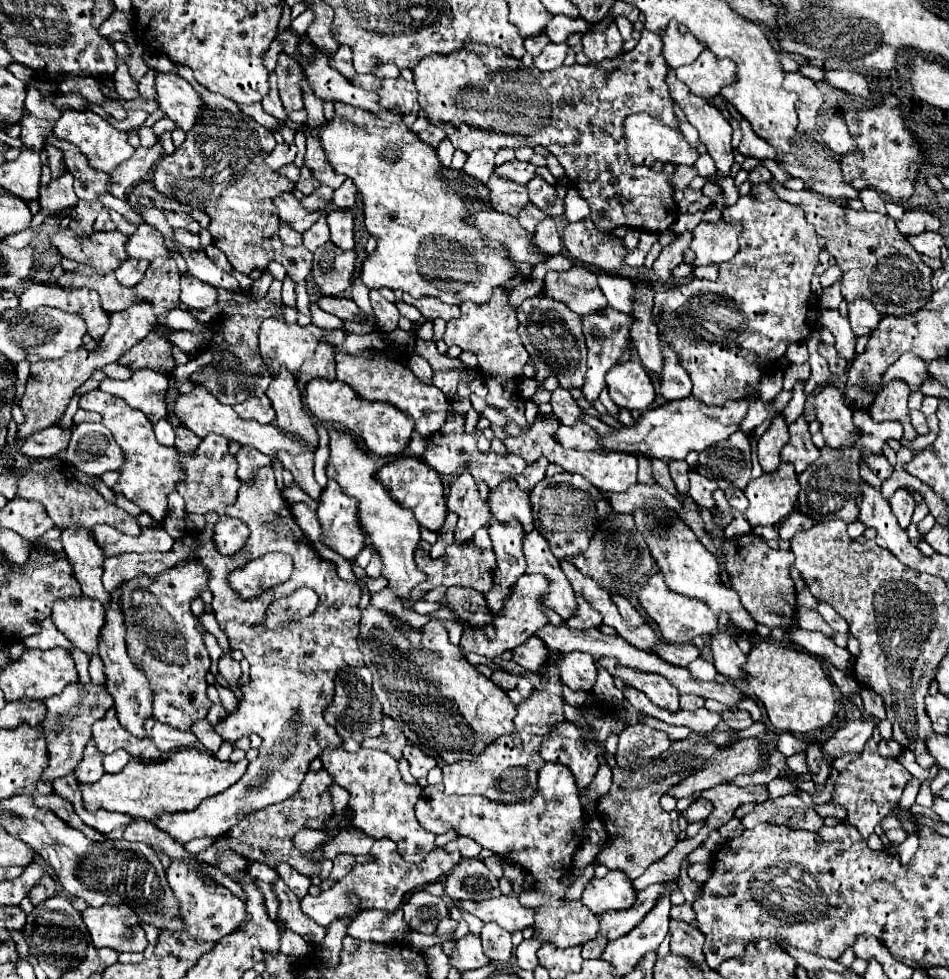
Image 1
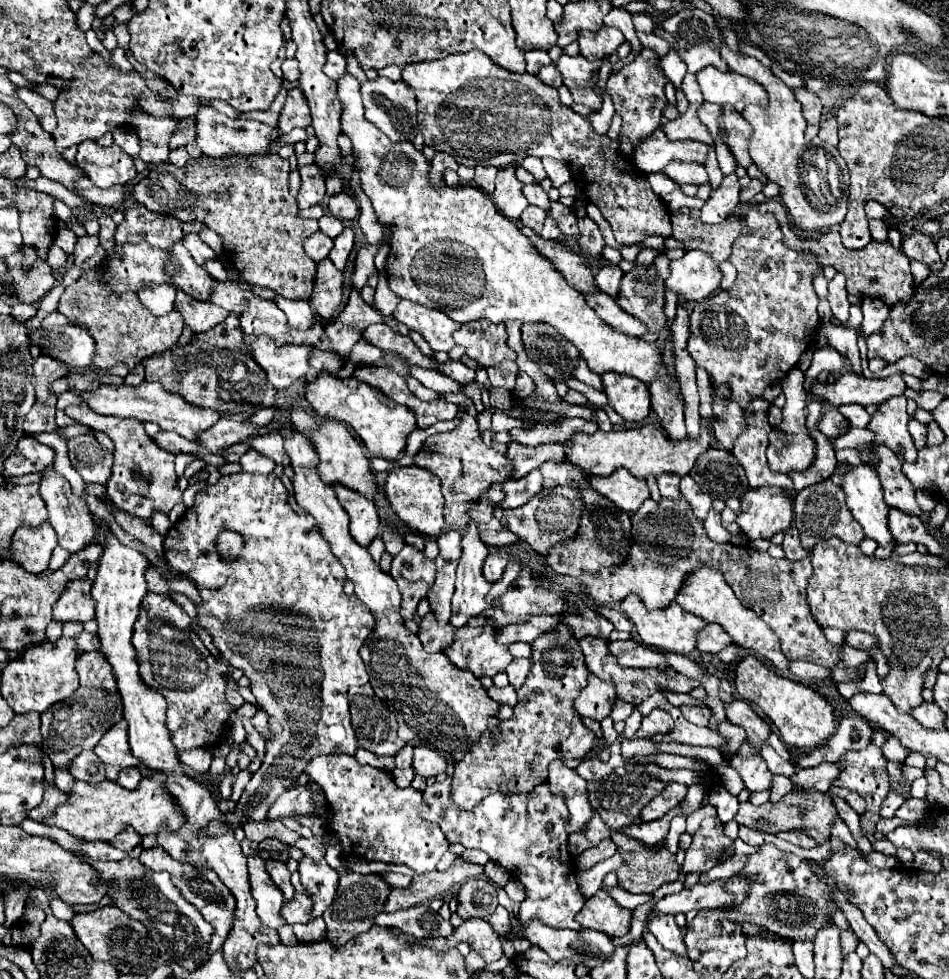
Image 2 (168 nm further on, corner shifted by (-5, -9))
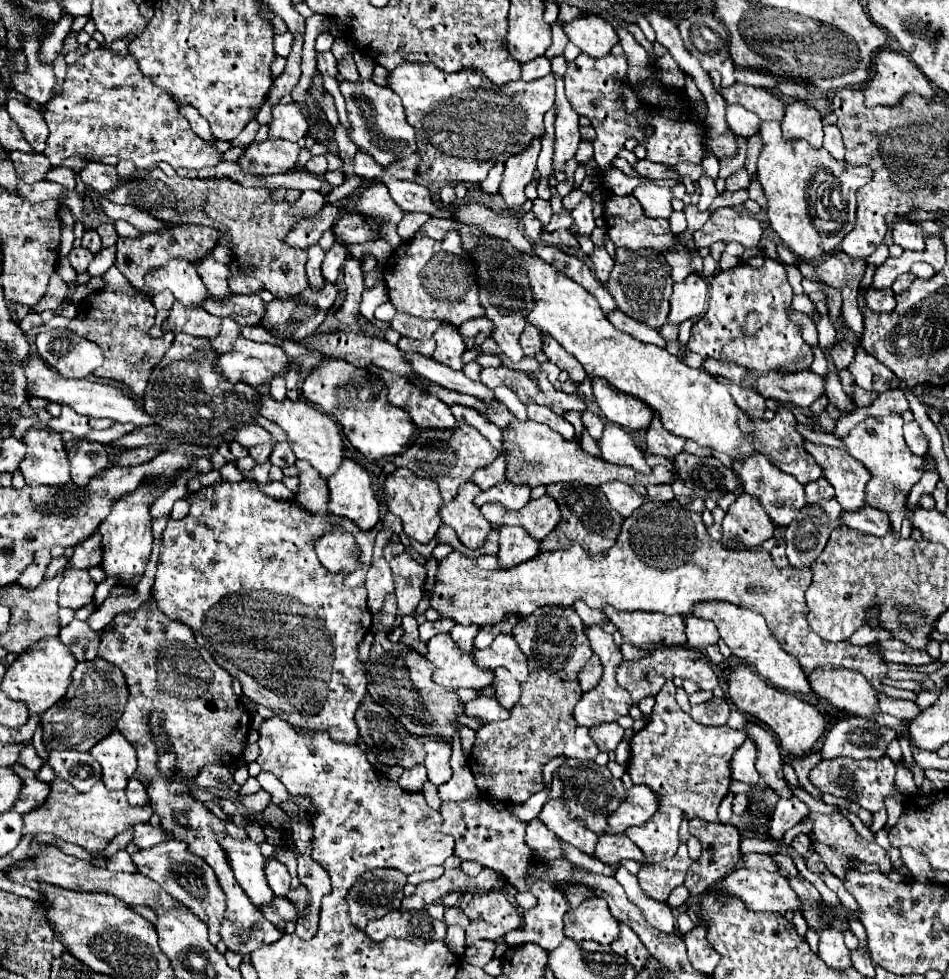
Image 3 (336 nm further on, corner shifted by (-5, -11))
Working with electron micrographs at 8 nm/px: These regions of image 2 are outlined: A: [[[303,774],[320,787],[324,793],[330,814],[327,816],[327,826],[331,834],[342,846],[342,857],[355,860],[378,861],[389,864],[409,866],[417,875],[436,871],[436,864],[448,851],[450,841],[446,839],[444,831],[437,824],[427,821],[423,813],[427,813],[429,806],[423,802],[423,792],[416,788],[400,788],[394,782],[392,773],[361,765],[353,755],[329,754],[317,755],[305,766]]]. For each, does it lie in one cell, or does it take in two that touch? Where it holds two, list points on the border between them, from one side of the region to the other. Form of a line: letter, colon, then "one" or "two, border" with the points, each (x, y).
A: one

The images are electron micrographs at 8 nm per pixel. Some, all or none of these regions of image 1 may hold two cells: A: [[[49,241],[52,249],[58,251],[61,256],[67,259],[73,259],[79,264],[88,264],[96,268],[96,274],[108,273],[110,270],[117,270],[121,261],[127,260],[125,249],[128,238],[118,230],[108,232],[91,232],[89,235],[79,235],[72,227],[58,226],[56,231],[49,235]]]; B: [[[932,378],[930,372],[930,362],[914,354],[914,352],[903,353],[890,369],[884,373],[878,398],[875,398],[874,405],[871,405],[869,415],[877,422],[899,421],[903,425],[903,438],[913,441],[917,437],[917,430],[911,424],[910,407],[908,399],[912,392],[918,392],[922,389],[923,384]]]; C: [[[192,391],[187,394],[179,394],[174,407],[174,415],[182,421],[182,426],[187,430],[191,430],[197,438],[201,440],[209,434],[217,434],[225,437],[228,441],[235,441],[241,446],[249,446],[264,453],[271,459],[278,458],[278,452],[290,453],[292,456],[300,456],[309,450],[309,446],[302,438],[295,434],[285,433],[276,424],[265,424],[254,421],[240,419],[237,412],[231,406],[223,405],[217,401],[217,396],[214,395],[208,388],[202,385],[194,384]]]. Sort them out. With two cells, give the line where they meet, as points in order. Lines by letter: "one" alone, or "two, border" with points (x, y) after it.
A: one
B: two, border (881, 386), (889, 380), (900, 378), (912, 391)
C: one

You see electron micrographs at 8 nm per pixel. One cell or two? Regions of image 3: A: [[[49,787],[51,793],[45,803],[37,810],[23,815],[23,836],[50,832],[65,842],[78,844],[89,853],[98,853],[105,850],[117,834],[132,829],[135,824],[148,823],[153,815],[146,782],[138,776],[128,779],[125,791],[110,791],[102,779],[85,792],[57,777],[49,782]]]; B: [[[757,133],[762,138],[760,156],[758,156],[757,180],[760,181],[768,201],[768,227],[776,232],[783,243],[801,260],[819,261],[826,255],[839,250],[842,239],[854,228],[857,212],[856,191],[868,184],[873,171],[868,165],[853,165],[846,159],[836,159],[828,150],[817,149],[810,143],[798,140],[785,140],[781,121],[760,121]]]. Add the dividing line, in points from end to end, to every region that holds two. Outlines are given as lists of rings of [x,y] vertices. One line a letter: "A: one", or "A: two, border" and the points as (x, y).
A: two, border (125, 791), (124, 794), (130, 804), (138, 806), (148, 803)
B: one

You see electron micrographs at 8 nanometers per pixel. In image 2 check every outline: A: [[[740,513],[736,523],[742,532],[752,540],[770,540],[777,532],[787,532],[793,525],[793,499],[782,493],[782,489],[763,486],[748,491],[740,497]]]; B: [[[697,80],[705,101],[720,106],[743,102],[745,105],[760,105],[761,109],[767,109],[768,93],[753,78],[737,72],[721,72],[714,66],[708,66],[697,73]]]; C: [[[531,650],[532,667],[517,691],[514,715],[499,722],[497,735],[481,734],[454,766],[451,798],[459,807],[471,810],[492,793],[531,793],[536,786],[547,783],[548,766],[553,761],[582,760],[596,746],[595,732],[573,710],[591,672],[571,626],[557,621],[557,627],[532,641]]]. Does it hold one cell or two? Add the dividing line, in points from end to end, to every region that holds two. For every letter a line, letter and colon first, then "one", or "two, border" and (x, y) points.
A: one
B: one
C: one

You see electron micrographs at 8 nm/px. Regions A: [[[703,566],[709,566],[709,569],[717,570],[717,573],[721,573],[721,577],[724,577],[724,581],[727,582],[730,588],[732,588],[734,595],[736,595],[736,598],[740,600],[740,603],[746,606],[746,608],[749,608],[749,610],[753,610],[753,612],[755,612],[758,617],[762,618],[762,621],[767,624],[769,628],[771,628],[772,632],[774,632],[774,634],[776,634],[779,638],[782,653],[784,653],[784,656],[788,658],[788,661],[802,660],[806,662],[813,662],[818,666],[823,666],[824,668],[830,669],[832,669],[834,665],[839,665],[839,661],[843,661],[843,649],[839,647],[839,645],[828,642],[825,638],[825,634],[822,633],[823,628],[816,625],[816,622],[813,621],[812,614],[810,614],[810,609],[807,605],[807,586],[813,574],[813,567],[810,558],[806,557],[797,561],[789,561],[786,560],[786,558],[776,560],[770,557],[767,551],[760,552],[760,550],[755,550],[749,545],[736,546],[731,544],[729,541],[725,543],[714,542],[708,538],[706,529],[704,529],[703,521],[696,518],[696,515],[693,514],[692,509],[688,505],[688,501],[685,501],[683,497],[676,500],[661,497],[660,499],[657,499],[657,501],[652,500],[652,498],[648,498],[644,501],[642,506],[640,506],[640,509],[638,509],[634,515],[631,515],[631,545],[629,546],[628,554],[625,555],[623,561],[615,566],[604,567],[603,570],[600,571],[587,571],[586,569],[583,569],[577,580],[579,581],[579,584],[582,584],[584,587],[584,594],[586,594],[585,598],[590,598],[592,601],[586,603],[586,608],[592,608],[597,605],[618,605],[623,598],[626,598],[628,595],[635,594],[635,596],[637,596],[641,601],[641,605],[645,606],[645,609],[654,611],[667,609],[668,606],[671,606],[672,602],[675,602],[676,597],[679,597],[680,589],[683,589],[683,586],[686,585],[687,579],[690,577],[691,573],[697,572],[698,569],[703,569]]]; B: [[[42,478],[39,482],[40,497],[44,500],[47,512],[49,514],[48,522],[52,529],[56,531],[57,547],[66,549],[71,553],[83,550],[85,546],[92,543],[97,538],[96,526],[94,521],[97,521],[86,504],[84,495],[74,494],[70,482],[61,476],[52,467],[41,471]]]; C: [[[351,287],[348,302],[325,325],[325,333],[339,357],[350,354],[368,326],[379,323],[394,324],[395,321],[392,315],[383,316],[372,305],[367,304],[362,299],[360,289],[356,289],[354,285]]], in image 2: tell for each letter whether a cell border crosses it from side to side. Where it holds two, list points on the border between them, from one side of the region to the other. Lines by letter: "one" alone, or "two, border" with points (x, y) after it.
A: one
B: one
C: one

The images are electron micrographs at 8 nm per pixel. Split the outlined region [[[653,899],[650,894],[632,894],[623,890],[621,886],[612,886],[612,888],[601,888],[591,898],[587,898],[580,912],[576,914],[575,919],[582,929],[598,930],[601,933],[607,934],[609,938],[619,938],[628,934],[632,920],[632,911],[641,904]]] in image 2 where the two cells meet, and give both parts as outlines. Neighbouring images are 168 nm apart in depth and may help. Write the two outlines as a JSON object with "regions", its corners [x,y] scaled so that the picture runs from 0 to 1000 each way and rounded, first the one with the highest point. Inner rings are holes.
{"regions":[[[[645,905],[645,907],[639,907],[639,911],[646,915],[649,922],[652,922],[654,926],[661,927],[661,930],[667,931],[671,925],[680,923],[688,918],[685,913],[666,913],[660,909],[656,909],[654,905]]],[[[633,907],[626,915],[617,918],[606,939],[613,949],[630,950],[645,959],[662,954],[666,935],[665,930],[648,921],[639,907]]]]}

